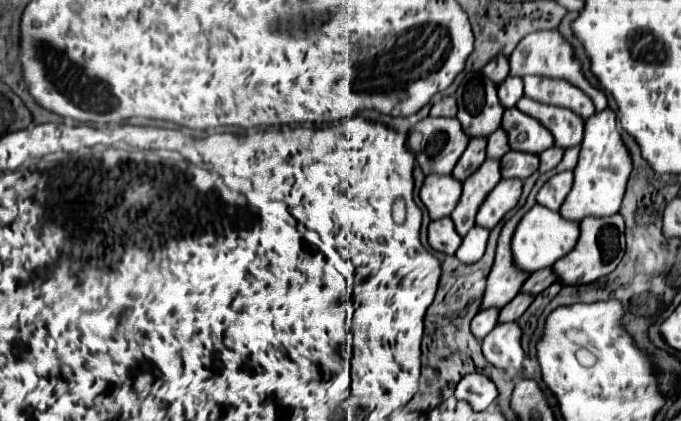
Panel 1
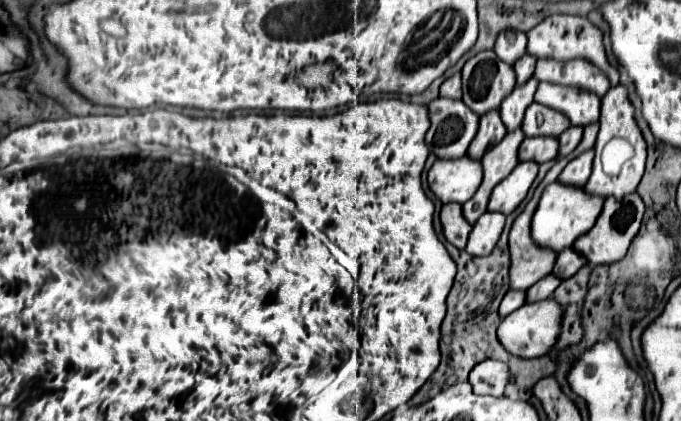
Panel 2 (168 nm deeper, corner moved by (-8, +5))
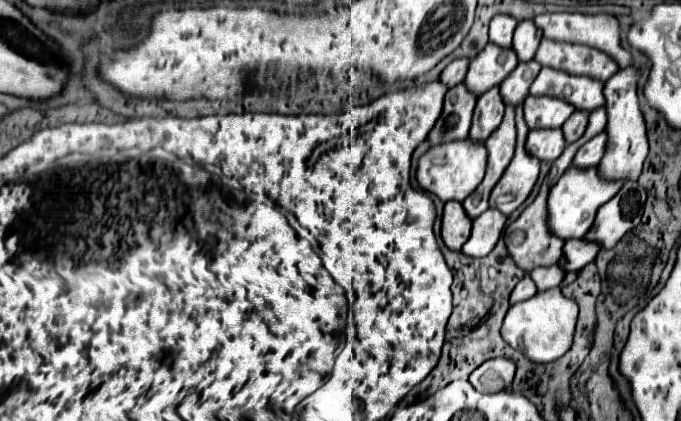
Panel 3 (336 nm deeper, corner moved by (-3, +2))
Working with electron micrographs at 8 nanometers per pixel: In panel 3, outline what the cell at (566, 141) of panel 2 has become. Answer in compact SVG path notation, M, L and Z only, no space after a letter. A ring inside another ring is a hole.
M575 111L575 113L565 121L565 125L561 127L561 131L563 131L563 135L565 135L565 143L567 143L567 145L573 143L573 141L577 141L577 139L583 135L583 131L585 131L585 127L587 127L587 117L589 117L589 113L585 113L585 111Z

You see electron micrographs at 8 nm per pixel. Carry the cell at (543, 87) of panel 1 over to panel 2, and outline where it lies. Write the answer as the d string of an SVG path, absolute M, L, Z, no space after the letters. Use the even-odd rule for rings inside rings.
M538 60L534 76L540 82L554 82L566 86L580 86L598 96L604 96L610 88L610 80L602 74L592 62L586 60L570 60L570 62L552 62Z

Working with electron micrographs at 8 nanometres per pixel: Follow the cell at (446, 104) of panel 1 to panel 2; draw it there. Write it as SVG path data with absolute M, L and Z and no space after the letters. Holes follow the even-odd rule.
M456 72L454 76L446 78L440 86L440 96L446 96L446 98L460 98L462 96L462 82L460 82L460 72Z

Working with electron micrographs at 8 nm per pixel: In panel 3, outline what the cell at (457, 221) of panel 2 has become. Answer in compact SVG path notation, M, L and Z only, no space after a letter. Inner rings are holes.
M447 201L441 227L443 243L453 251L461 251L463 243L469 239L469 233L471 233L471 219L463 211L463 205L457 201Z

